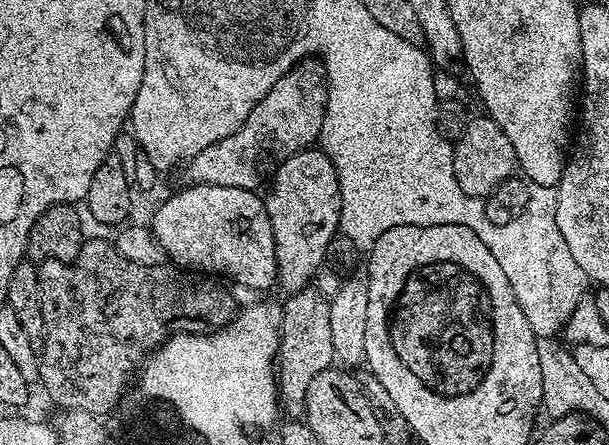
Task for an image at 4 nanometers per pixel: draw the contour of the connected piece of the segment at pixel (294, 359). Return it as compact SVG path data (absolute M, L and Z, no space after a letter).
M314 286L290 293L286 299L282 301L283 321L277 357L279 402L282 411L291 415L288 417L299 418L304 415L307 407L309 382L313 382L313 378L317 378L321 370L330 368L336 363L333 354L333 338L329 327L331 301L328 297L321 295Z

